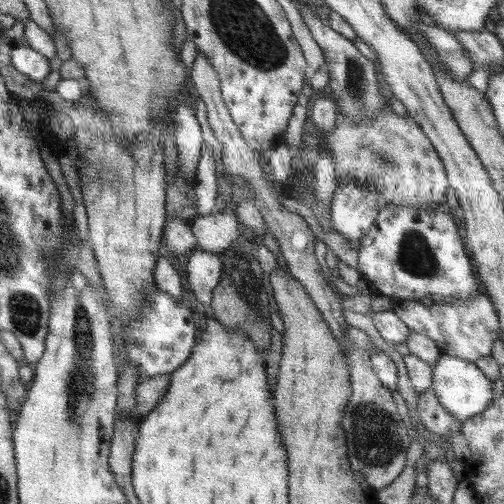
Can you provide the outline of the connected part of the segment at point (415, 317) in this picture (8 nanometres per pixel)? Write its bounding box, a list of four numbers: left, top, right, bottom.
[393,291,500,362]

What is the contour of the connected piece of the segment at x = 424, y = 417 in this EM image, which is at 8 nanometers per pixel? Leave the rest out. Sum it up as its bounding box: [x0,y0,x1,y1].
[417,388,462,440]

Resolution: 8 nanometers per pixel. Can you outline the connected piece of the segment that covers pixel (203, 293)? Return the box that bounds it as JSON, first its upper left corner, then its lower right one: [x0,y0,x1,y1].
[186,248,222,304]

